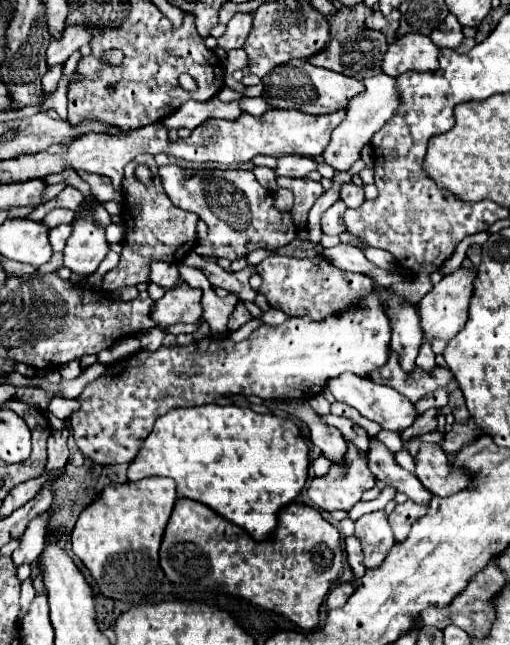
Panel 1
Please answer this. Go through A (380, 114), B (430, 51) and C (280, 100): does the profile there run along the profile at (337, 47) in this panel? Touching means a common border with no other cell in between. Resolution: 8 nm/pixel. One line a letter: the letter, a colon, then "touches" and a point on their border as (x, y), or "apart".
A: touches (371, 76)
B: touches (383, 56)
C: touches (334, 71)

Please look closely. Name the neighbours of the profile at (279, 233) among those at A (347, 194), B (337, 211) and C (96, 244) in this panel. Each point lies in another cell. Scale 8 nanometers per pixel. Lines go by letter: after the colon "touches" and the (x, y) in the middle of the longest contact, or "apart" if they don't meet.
A: apart
B: apart
C: apart

